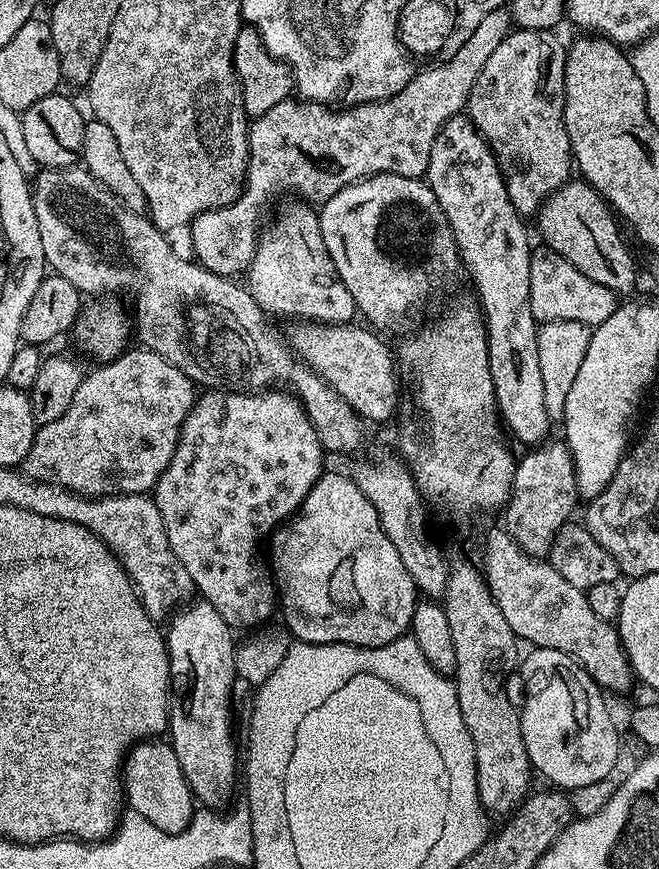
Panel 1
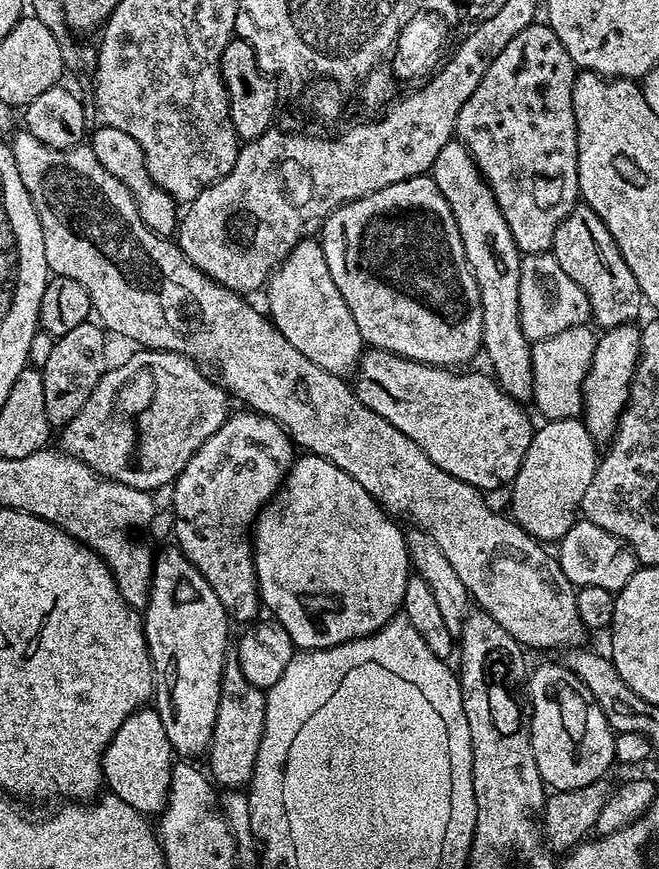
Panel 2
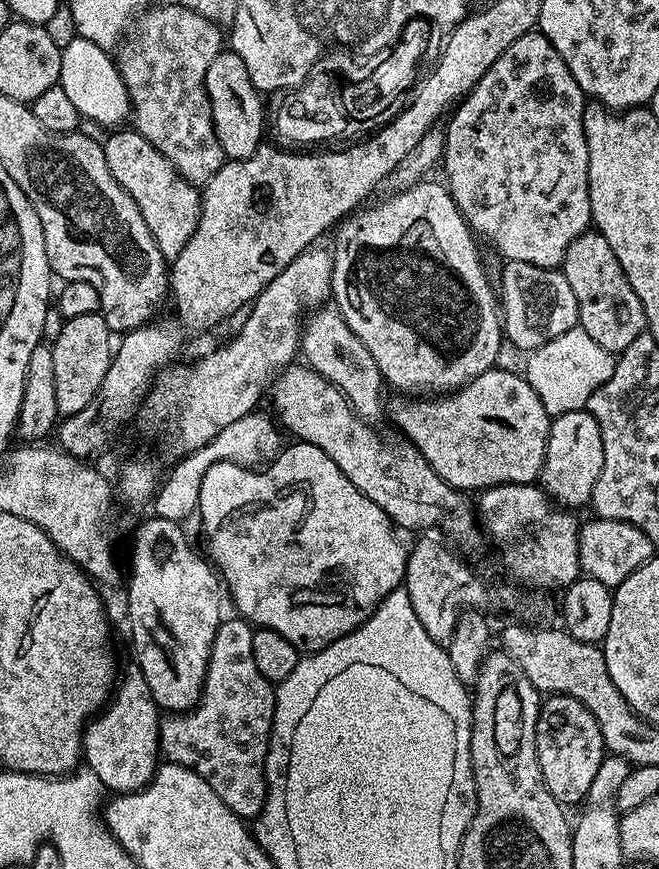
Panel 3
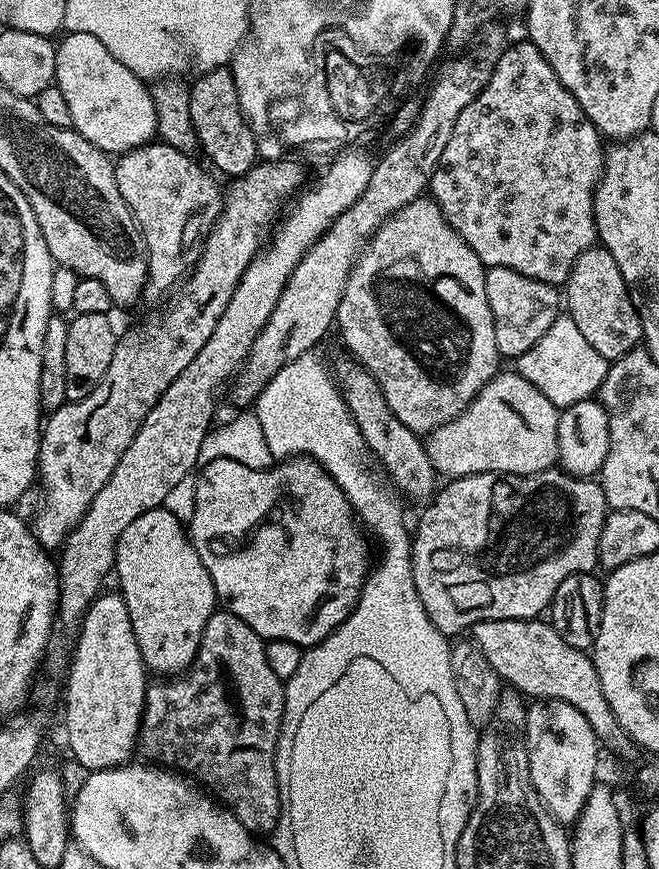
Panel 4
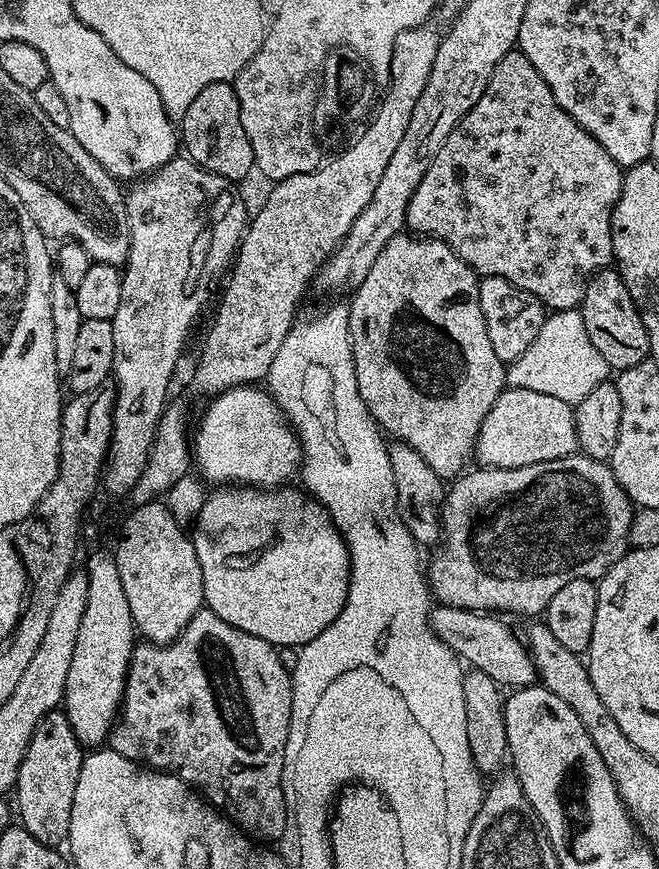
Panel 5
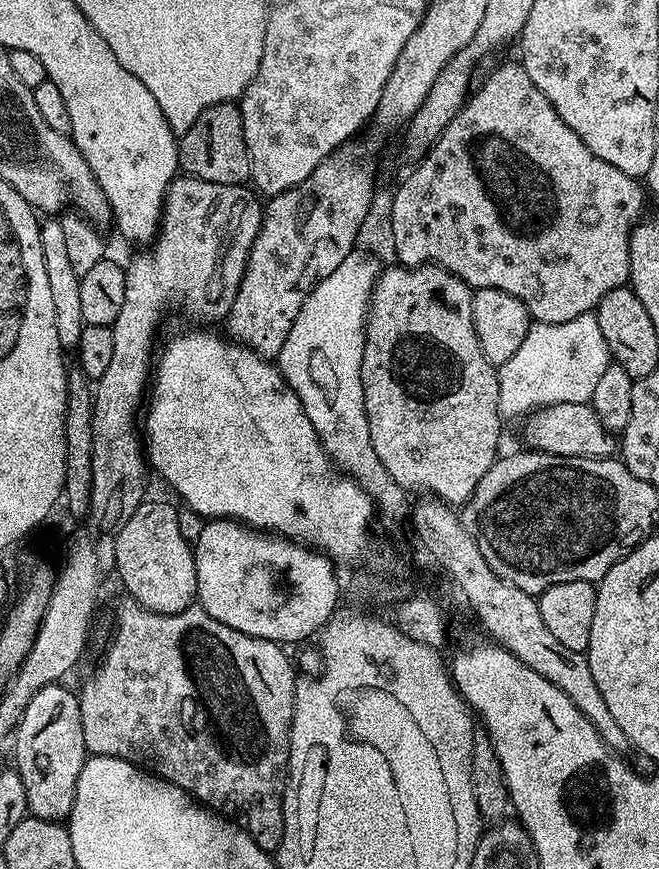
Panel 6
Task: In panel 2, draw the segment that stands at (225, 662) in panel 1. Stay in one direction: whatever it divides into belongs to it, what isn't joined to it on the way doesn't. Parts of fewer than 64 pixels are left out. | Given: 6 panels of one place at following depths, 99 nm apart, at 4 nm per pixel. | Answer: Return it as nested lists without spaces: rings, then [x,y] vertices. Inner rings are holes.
[[[169,546],[169,548],[162,549],[160,553],[158,551],[155,553],[152,566],[152,589],[148,595],[148,604],[142,609],[142,619],[144,621],[144,637],[148,643],[148,653],[152,659],[154,707],[156,713],[162,718],[162,726],[166,726],[166,738],[170,738],[170,746],[177,757],[203,757],[207,753],[208,744],[214,734],[214,722],[218,718],[218,698],[220,697],[220,687],[222,686],[222,670],[224,669],[225,660],[229,659],[230,656],[230,648],[228,652],[228,624],[230,625],[228,611],[222,606],[222,602],[218,602],[218,594],[214,594],[210,582],[206,582],[206,578],[202,578],[200,571],[183,556],[179,548]]]

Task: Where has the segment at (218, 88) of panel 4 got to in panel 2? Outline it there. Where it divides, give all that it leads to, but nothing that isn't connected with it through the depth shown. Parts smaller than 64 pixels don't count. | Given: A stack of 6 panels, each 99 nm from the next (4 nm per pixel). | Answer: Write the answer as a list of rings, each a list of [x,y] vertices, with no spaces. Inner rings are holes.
[[[233,38],[230,41],[226,50],[222,50],[220,73],[228,91],[230,118],[234,122],[237,137],[241,141],[247,142],[258,138],[263,132],[269,131],[278,116],[278,85],[258,66],[258,58],[254,58],[254,50],[250,46],[250,42],[239,38]]]

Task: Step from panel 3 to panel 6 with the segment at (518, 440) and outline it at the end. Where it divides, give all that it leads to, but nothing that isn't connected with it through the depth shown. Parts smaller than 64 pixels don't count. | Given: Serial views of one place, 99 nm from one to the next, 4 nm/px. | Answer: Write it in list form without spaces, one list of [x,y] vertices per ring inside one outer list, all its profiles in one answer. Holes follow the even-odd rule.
[[[562,402],[552,404],[548,408],[538,408],[523,424],[524,440],[528,443],[525,445],[537,452],[549,452],[566,458],[602,460],[611,457],[618,448],[617,437],[608,432],[602,422],[598,422],[591,403]]]

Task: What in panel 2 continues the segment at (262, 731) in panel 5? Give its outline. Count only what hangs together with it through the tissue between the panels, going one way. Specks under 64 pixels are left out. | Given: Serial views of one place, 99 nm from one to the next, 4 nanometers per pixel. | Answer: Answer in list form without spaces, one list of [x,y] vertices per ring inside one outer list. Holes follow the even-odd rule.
[[[237,659],[225,660],[218,698],[218,718],[214,722],[214,734],[206,753],[207,771],[221,789],[240,790],[252,782],[254,762],[258,758],[258,746],[262,742],[266,722],[265,695],[265,689],[256,688],[246,680]]]

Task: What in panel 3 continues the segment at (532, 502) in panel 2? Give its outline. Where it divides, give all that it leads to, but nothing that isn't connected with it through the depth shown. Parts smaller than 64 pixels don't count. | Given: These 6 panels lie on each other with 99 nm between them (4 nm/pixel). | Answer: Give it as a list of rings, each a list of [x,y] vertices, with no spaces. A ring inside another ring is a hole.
[[[587,410],[555,417],[548,425],[546,458],[538,480],[557,505],[577,510],[592,499],[594,482],[602,470],[602,430]]]

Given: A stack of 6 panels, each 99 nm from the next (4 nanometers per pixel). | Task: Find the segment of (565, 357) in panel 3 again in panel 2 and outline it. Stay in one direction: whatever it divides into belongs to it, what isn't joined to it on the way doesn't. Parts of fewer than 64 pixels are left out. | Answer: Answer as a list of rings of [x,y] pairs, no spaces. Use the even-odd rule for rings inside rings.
[[[579,324],[570,330],[562,330],[562,334],[554,334],[554,338],[532,344],[532,400],[545,421],[575,420],[584,411],[584,383],[586,374],[591,370],[598,339],[597,333],[592,333],[590,329]]]

